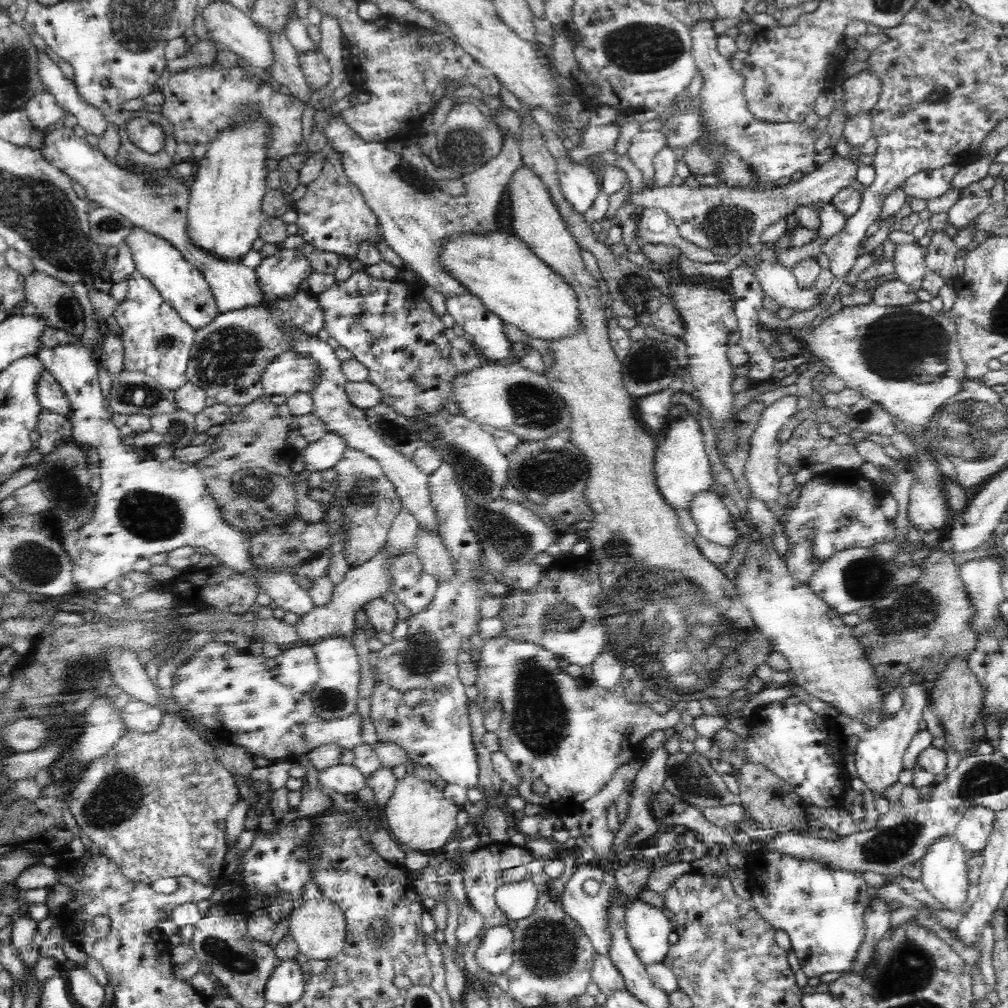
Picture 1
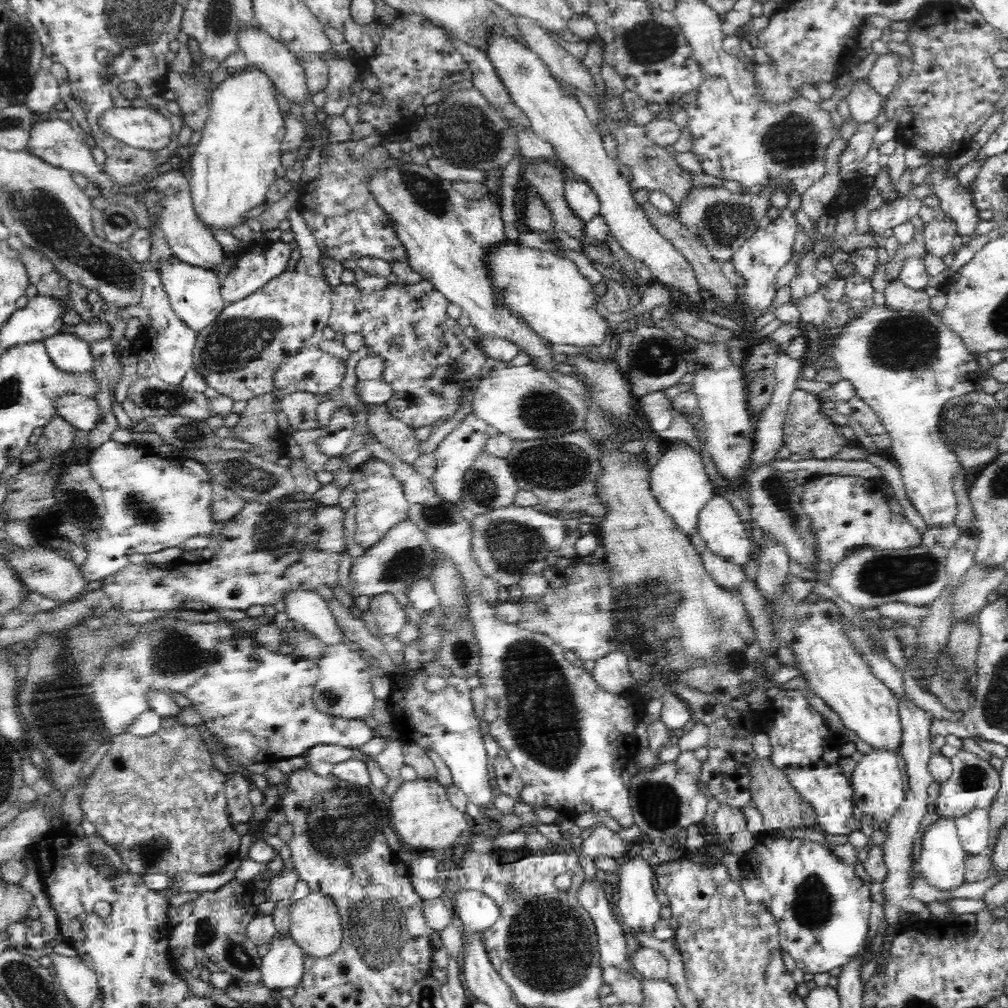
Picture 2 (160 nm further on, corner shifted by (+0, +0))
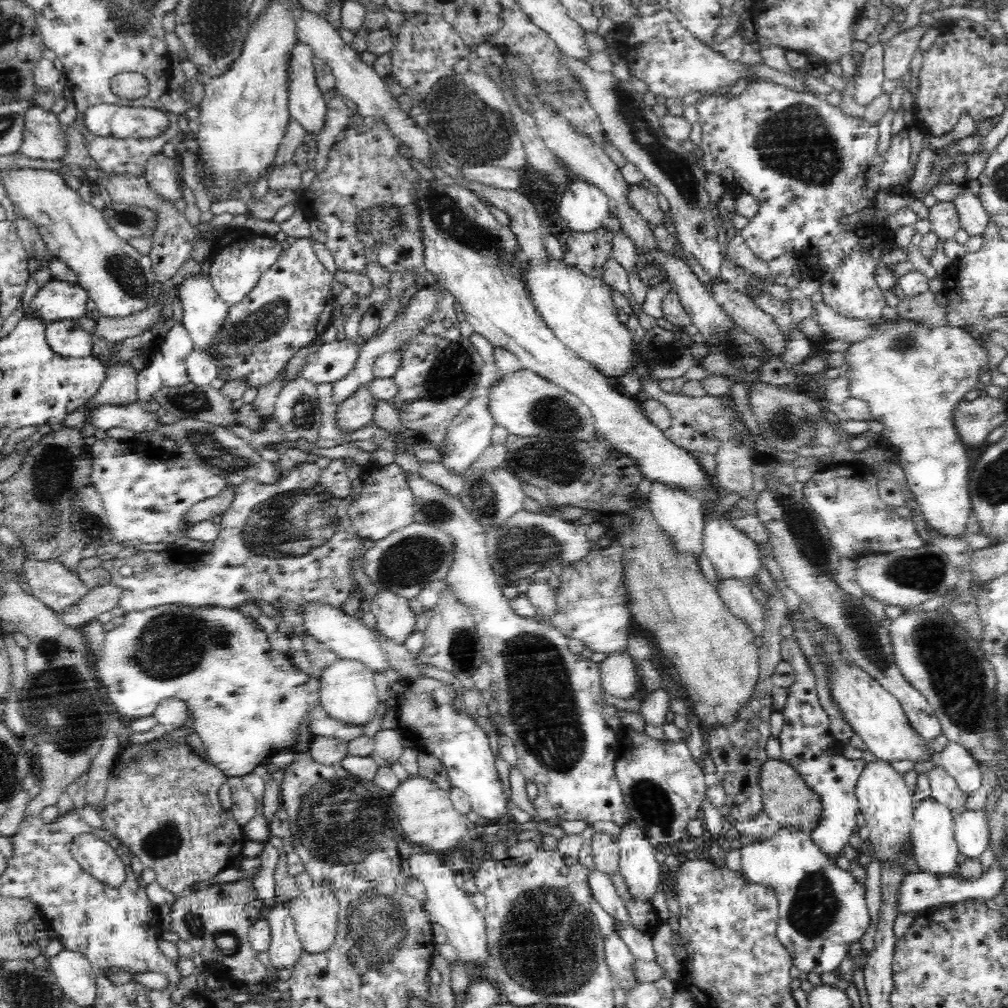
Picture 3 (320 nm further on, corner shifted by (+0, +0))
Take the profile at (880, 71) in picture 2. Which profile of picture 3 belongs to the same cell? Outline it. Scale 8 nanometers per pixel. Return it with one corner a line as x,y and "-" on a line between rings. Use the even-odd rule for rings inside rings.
918,23
913,28
899,32
891,38
884,48
884,78
900,79
909,70
910,60
915,51
920,48
919,42
928,30

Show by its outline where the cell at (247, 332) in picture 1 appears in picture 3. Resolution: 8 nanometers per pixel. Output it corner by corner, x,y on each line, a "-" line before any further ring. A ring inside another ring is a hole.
298,237
284,252
282,252
280,258
274,263
272,268
268,268
264,274
262,274
256,287
240,302
240,304
234,304
229,308
229,314
224,322
224,325
218,328
218,332
211,337
211,342
209,347
206,349
206,354
211,358
211,362
214,362
214,366
220,372
221,379
225,382
232,382
234,378
240,378
241,375
246,375
246,380
250,386
256,386
260,389
260,386
265,387
266,384
273,383
280,374
282,368
285,364
289,362
290,359
300,351
301,348
308,347
316,342
318,338
322,336
324,331
333,324
334,315
334,295
332,291
333,283
335,282
332,272
328,272
326,268
318,260
314,248
312,248
312,237

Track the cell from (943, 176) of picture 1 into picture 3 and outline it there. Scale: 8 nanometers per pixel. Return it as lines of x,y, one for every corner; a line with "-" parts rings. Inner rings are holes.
965,187
965,191
957,195
953,201
958,209
960,228
966,230
969,236
982,236
991,216
981,203
980,197

